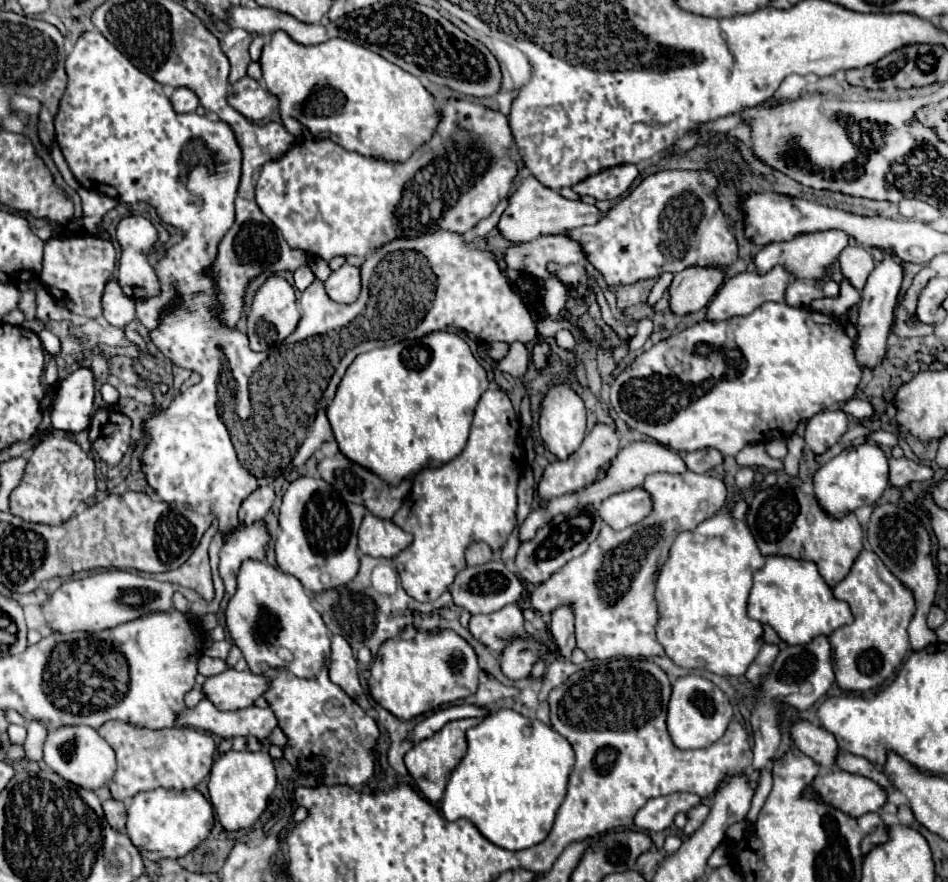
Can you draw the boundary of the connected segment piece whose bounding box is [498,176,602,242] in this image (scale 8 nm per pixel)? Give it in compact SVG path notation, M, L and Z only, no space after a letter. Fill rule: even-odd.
M534 176L522 180L516 190L508 196L508 206L498 220L500 234L510 242L530 242L546 234L560 234L570 228L578 228L584 224L596 224L600 220L600 210L590 204L582 204L580 200L566 200L558 190L546 188Z

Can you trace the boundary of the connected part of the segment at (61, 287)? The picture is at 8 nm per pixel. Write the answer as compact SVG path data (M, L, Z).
M96 236L50 238L44 244L44 268L38 278L64 308L84 318L96 318L102 314L100 296L104 284L114 274L114 266L116 266L116 252L110 240Z

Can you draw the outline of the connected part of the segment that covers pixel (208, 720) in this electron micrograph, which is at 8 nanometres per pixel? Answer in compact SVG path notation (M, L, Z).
M204 698L194 708L184 708L182 712L178 712L176 724L202 728L228 740L234 736L256 736L264 742L264 746L270 746L270 742L266 742L266 736L272 728L276 728L278 722L270 708L250 706L244 710L222 712Z

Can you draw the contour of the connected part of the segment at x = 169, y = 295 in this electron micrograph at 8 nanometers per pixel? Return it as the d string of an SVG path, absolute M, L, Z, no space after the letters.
M168 288L168 290L162 290L162 294L158 298L136 302L136 316L138 316L140 324L146 326L148 330L156 328L162 310L172 302L172 298L174 298L174 290Z

